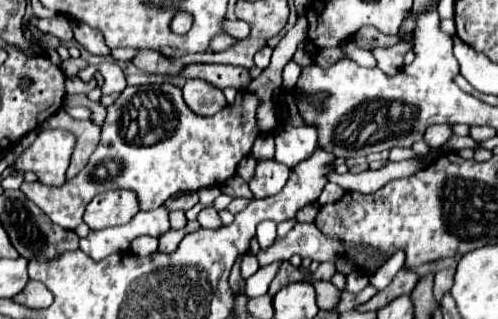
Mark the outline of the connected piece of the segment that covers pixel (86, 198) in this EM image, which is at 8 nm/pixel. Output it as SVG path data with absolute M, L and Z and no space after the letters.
M173 84L127 86L107 108L101 142L87 166L59 188L41 182L23 182L21 192L55 224L67 230L75 230L83 222L87 204L105 190L135 190L141 210L155 210L177 192L197 192L205 186L217 186L235 174L239 160L251 152L253 140L259 134L255 126L257 104L259 100L253 94L239 92L233 104L215 116L203 118L185 106L181 90Z

